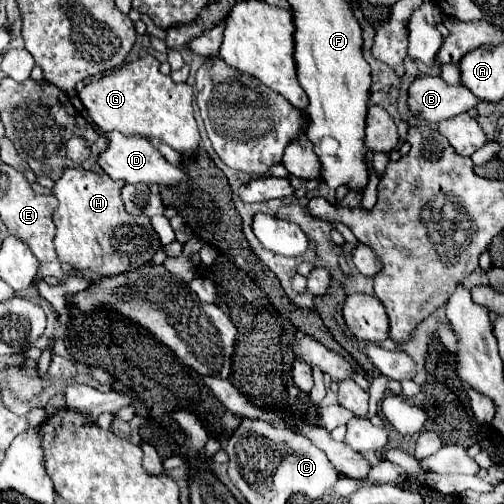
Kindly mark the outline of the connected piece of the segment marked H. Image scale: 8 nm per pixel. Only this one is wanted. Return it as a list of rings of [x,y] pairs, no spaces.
[[[67,169],[55,181],[53,195],[59,201],[53,213],[57,227],[55,249],[63,263],[75,269],[89,269],[97,277],[119,275],[129,267],[139,267],[151,261],[153,249],[159,249],[159,237],[153,231],[149,217],[133,217],[125,211],[119,197],[123,183],[109,179],[109,175],[87,169]]]

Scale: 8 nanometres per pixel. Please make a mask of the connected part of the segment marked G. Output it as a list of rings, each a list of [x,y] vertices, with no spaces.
[[[151,55],[125,63],[111,75],[89,81],[79,99],[89,111],[93,123],[103,131],[119,131],[127,137],[159,139],[181,155],[191,155],[199,147],[199,129],[193,119],[193,89],[187,83],[175,83],[159,71],[159,61]]]

